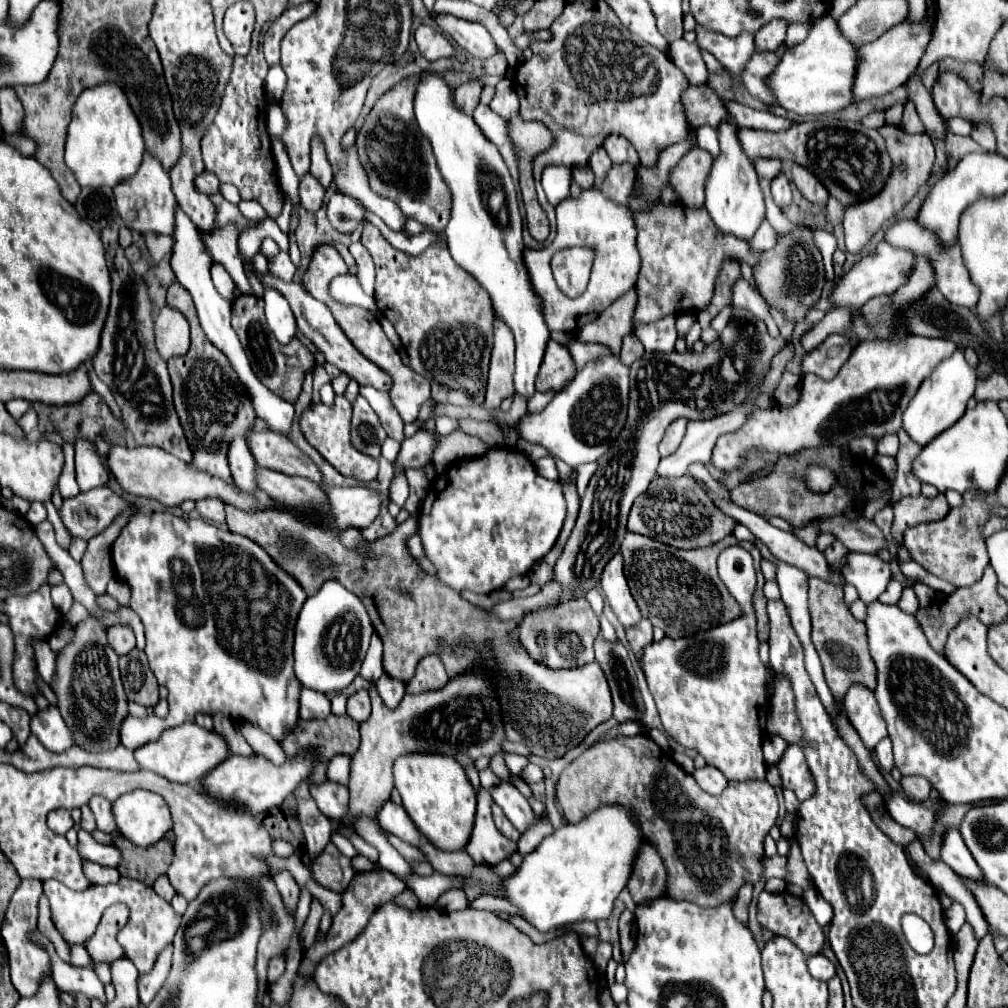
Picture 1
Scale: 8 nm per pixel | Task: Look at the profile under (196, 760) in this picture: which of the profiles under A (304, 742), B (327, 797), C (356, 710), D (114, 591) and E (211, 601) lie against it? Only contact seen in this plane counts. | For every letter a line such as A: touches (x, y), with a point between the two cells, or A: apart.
A: apart
B: apart
C: apart
D: apart
E: touches (161, 734)

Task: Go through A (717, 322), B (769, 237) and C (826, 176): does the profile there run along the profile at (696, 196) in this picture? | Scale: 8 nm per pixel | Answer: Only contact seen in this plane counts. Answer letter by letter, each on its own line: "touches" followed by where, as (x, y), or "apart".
A: apart
B: apart
C: apart

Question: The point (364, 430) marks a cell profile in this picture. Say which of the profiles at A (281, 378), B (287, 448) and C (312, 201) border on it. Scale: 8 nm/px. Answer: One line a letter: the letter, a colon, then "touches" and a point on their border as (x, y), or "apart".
A: apart
B: apart
C: apart

